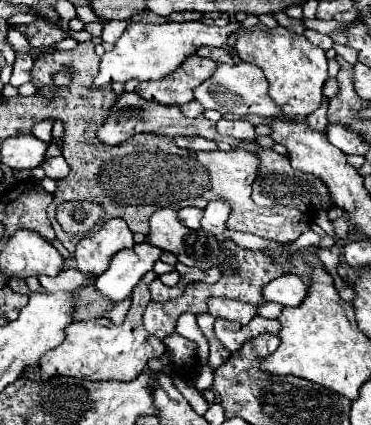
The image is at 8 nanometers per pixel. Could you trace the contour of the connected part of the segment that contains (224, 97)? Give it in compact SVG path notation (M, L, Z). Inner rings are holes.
M219 63L211 79L207 79L203 85L195 87L195 99L205 109L217 109L221 113L235 113L235 115L261 115L261 117L275 117L279 115L279 107L271 101L267 95L267 79L263 71L251 63L237 63L237 65L223 65Z

